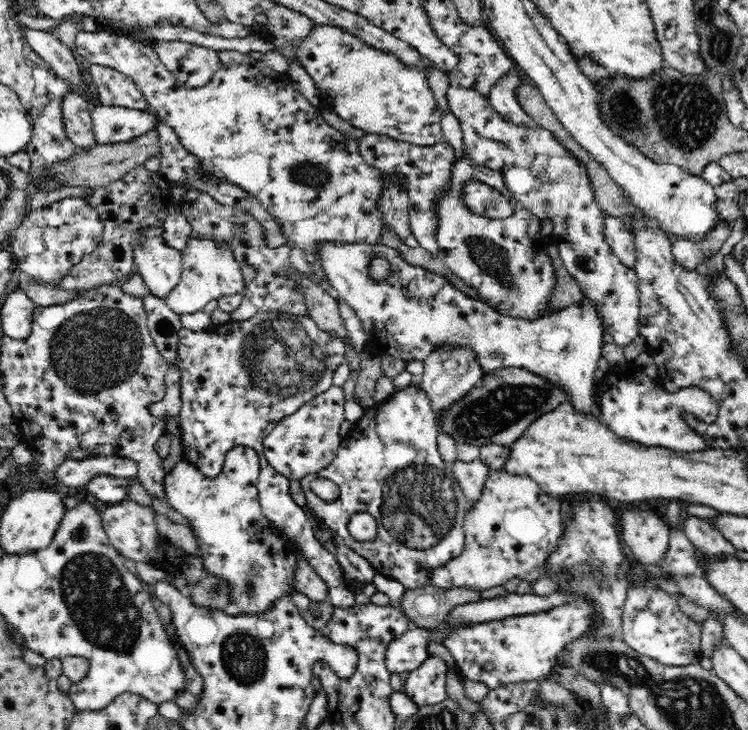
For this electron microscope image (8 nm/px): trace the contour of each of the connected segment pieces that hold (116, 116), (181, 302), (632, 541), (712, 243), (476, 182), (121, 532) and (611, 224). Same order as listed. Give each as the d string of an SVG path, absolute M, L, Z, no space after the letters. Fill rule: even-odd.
M95 106L91 110L91 134L96 144L130 142L155 129L157 117L124 106Z
M192 238L181 254L183 272L180 282L164 298L164 303L174 313L179 315L196 313L202 311L213 299L242 294L245 290L245 274L242 273L241 262L235 260L234 254L229 249L218 247L210 240Z
M618 505L617 510L624 513L620 518L622 520L620 540L630 556L633 556L632 561L645 565L658 565L660 560L663 560L663 554L669 543L670 527L667 522L662 521L651 511L630 511L626 505Z
M720 220L720 224L700 243L688 241L682 237L673 238L672 255L674 261L686 270L695 270L698 265L721 250L723 243L731 234L731 230L727 221Z
M476 177L463 184L461 204L473 214L484 218L502 219L510 212L510 206L505 204L504 196Z
M126 498L101 512L105 533L116 552L119 552L128 560L146 562L153 568L166 570L172 576L182 576L183 562L186 560L186 555L180 547L160 537L156 523L154 523L154 516L155 514L153 514L151 508L144 507L130 498ZM180 559L182 559L182 562L179 562Z
M605 215L604 222L604 239L612 248L621 264L634 270L636 266L636 245L631 232L627 229L624 220L620 217Z

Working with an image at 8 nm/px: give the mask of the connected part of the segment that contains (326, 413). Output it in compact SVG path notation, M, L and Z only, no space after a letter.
M333 384L274 426L263 440L264 456L269 465L288 480L302 480L308 473L318 472L333 461L342 442L338 432L344 420L344 389Z

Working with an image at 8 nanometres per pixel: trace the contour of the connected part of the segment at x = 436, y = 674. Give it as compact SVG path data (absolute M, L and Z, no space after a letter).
M427 654L419 667L404 675L404 693L419 708L444 702L448 699L448 693L446 693L446 672L448 670L444 659Z

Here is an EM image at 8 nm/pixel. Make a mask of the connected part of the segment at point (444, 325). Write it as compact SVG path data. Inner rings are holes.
M328 242L320 245L320 254L329 284L359 318L367 336L364 351L371 356L389 354L406 363L423 362L436 348L469 348L478 358L483 376L492 376L509 367L528 370L564 387L574 409L590 413L605 328L596 305L586 297L582 306L570 306L532 320L536 324L520 324L520 319L500 320L500 314L483 302L469 298L444 276L407 264L395 249L384 244ZM377 257L388 261L389 275L382 280L372 277L372 261Z

